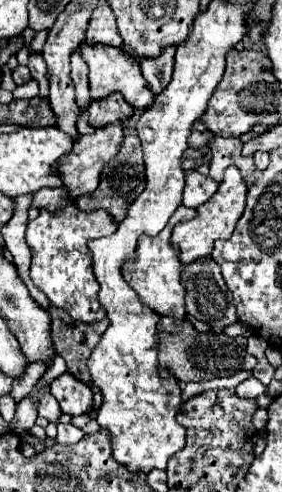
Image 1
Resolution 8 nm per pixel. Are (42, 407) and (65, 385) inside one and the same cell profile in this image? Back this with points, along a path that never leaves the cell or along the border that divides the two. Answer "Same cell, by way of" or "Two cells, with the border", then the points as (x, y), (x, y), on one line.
Two cells, with the border (50, 392), (51, 395), (55, 397), (55, 399), (59, 402), (62, 413)

